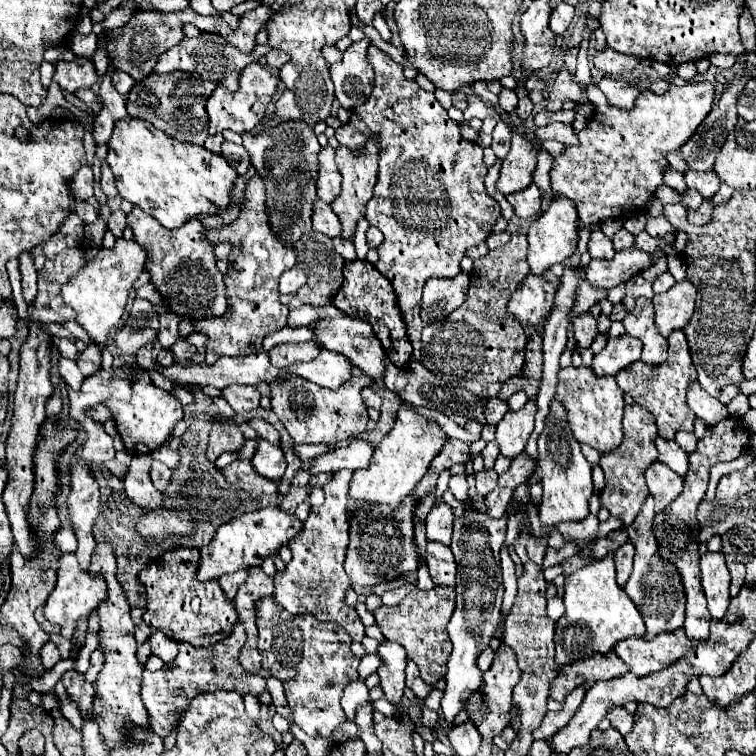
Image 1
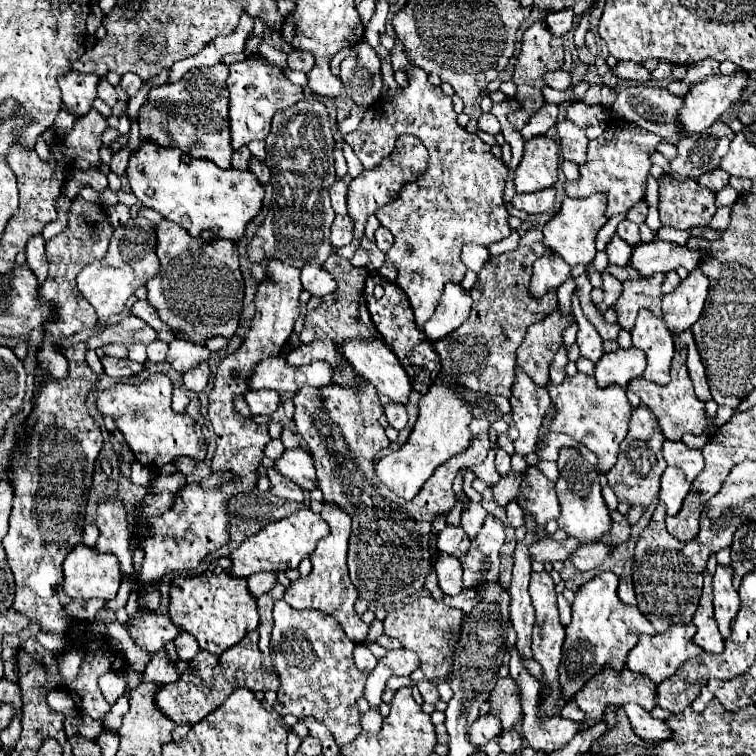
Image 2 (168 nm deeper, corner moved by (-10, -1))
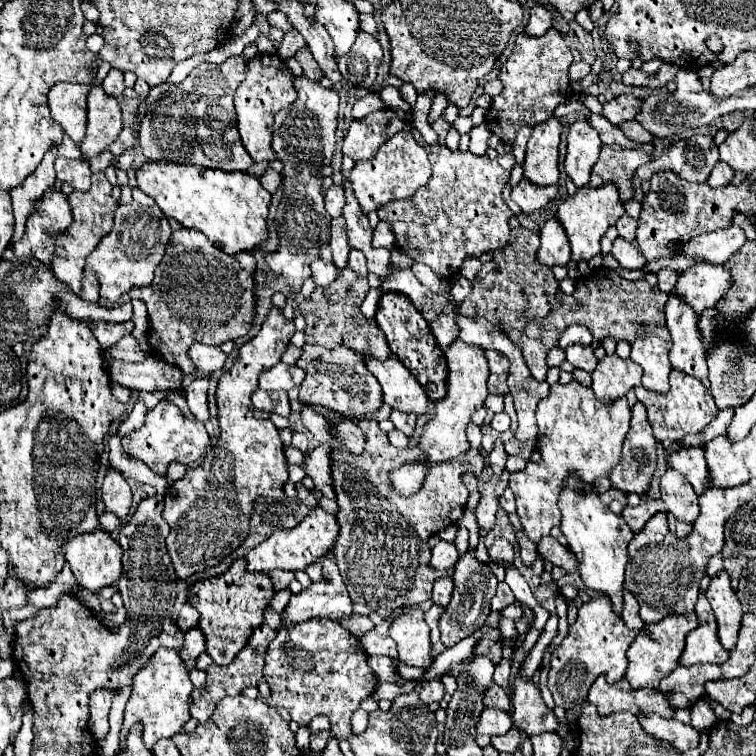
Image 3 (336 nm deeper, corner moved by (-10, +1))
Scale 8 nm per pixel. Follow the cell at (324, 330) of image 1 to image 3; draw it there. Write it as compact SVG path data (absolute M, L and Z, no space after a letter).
M392 354L384 362L366 356L366 368L382 386L384 402L396 410L424 414L428 410L428 396L412 376L412 372Z

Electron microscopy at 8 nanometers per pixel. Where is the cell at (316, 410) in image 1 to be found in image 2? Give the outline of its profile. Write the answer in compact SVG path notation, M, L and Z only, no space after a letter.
M316 340L314 344L302 344L300 348L294 348L294 350L292 350L292 352L290 352L288 356L286 356L286 360L288 360L290 364L308 364L308 362L323 360L328 362L328 364L330 364L330 366L334 368L334 372L336 372L336 376L334 376L334 380L332 380L332 382L334 382L336 386L342 386L342 388L358 388L358 380L360 380L362 384L362 390L358 392L355 392L353 390L342 390L342 388L336 388L336 386L324 386L322 390L300 390L300 392L298 392L298 394L296 394L294 398L292 398L292 400L294 400L294 404L296 404L296 414L294 414L294 424L296 424L296 432L298 432L298 434L300 434L300 436L302 436L302 438L306 440L306 444L308 444L308 450L310 450L310 454L312 454L312 458L314 458L314 466L316 466L316 472L318 472L318 486L320 486L320 490L322 490L322 494L324 494L324 502L332 502L332 504L336 504L338 508L342 508L342 510L344 510L344 512L346 512L346 514L348 514L348 516L352 518L352 534L350 534L350 540L348 540L348 572L350 572L350 580L352 580L352 584L354 584L354 588L358 590L358 598L362 598L362 600L366 600L366 602L374 602L376 606L384 606L384 604L396 604L396 602L404 602L406 598L410 598L410 596L414 596L414 594L418 594L418 592L422 592L422 590L424 590L424 582L426 582L426 576L430 574L430 568L432 568L432 560L430 560L430 548L428 548L428 534L430 534L430 524L432 524L432 520L434 520L436 516L446 516L446 514L450 514L450 512L452 512L452 508L454 508L454 504L456 504L456 492L454 492L454 488L452 488L452 482L454 482L454 478L458 476L458 472L460 472L460 468L462 468L462 466L474 466L474 464L480 464L480 462L484 462L484 458L486 458L486 452L488 452L488 448L490 448L490 442L488 442L488 432L482 432L482 434L478 434L476 438L473 438L472 444L470 444L470 448L468 448L468 450L464 450L462 454L458 454L458 456L454 456L454 458L450 458L450 460L448 460L446 464L442 464L442 466L440 466L440 468L438 468L438 470L434 472L434 476L432 476L432 478L428 478L428 482L426 482L426 484L422 486L422 490L418 492L418 498L412 498L412 500L402 500L402 498L398 498L398 496L396 496L396 494L394 494L394 492L392 492L392 490L390 490L390 488L388 488L386 484L382 484L382 482L378 482L378 476L376 476L376 472L374 472L374 464L376 464L376 458L378 458L378 452L390 446L390 440L386 438L386 434L384 434L384 428L382 428L382 426L380 426L380 422L378 422L378 418L380 418L380 416L384 414L384 406L382 406L382 402L380 402L380 396L378 396L378 392L374 390L374 386L372 386L372 384L370 384L368 380L366 380L365 378L362 378L362 376L358 378L358 374L354 374L354 368L352 368L352 366L350 366L350 364L348 364L348 362L346 362L346 360L344 360L344 358L340 356L340 354L338 354L338 350L336 350L336 342L332 342L332 340Z

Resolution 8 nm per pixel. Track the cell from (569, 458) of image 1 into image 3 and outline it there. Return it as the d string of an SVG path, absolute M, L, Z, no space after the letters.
M570 474L566 478L566 484L562 484L558 506L562 512L560 528L568 540L568 548L576 554L580 562L578 572L584 584L592 590L606 594L612 600L614 612L620 614L624 592L624 568L628 564L628 544L634 536L632 530L618 514L614 514L600 502L596 486L582 484L582 480L576 478L576 474Z

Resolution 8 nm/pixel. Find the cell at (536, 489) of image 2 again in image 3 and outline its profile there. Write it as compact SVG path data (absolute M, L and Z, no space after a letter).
M572 380L568 384L550 386L550 394L538 404L536 420L540 428L538 452L542 454L542 462L528 462L522 472L510 474L510 490L516 496L516 512L526 536L534 544L538 544L542 536L548 536L552 526L560 524L558 494L568 472L576 472L584 482L594 482L600 476L608 476L620 460L622 442L630 428L630 406L626 398L614 400L614 404L602 404L594 396L592 388Z

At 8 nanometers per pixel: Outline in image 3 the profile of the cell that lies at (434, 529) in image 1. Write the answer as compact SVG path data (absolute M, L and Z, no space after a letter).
M440 540L434 548L432 548L432 566L438 568L438 570L446 570L446 568L452 568L458 560L458 550L456 550L456 544L454 542L446 542L446 540Z

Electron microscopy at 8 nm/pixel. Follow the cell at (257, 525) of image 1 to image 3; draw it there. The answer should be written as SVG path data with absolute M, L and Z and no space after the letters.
M312 508L306 518L302 518L302 524L298 528L290 530L278 530L268 540L258 544L246 554L246 568L250 572L270 572L270 570L304 570L308 564L320 560L332 546L338 536L338 524L336 518L322 508Z

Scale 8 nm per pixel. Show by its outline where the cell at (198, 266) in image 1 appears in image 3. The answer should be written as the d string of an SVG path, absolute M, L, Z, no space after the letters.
M180 228L172 232L162 264L154 272L154 280L146 288L134 288L132 298L140 298L148 306L150 318L150 348L152 356L162 358L182 372L194 372L188 360L188 348L194 342L218 346L226 340L244 336L250 330L254 314L254 270L256 260L250 252L226 256L214 248L206 236L194 230Z

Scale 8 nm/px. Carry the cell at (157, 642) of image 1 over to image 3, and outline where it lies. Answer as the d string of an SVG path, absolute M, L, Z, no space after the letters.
M190 628L190 630L184 634L184 646L182 646L182 650L180 650L182 660L196 660L204 650L206 650L204 634L202 634L198 628Z

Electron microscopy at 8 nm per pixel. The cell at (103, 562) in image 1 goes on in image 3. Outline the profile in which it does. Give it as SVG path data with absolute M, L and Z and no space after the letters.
M110 468L110 472L104 478L102 502L106 506L106 512L112 512L122 522L126 522L128 512L130 512L130 504L132 504L132 490L126 484L124 476L114 468Z

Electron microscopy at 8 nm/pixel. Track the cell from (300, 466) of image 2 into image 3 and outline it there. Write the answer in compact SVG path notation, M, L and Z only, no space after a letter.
M318 446L310 454L304 454L302 468L306 476L310 476L316 484L316 488L326 496L334 498L334 488L332 488L332 478L330 478L330 448L328 446Z

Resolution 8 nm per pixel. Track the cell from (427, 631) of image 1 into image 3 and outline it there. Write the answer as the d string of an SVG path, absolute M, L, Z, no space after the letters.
M412 606L410 612L394 618L390 624L390 636L398 644L398 658L402 662L418 668L432 664L430 628L420 606Z

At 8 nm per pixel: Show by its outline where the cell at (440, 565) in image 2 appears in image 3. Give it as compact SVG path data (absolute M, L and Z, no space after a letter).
M442 576L434 582L434 592L432 592L432 600L440 606L446 606L450 602L450 596L454 592L454 580L452 576Z

